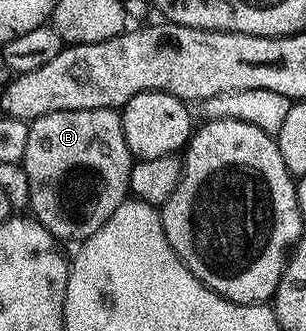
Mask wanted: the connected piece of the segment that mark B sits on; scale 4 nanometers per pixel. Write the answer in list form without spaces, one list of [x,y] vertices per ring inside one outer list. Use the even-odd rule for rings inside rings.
[[[80,109],[79,111],[57,111],[33,120],[28,129],[28,145],[24,149],[22,167],[28,173],[30,206],[33,218],[45,225],[59,241],[87,239],[130,195],[130,174],[135,160],[124,141],[124,125],[117,110]]]

